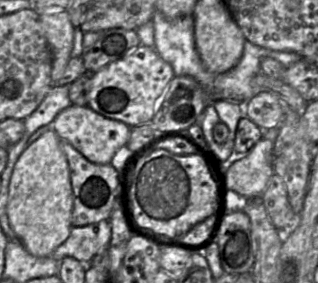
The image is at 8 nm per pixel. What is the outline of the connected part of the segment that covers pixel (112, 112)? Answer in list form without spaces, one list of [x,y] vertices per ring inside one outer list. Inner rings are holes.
[[[140,44],[140,46],[131,51],[128,55],[109,63],[91,74],[91,89],[89,92],[88,106],[95,112],[107,118],[124,122],[130,127],[150,124],[156,113],[158,103],[166,92],[173,77],[175,77],[175,74],[172,66],[160,57],[155,48]]]

